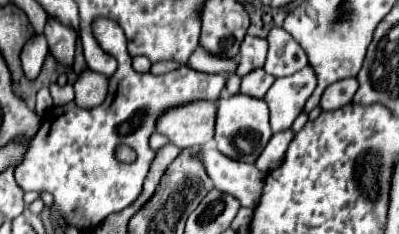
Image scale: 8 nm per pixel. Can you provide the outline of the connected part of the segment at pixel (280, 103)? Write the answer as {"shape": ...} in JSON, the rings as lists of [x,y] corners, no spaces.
{"shape":[[[310,65],[294,75],[276,79],[268,89],[264,101],[270,107],[270,125],[274,133],[290,129],[294,119],[302,113],[308,97],[316,89],[316,75]]]}

